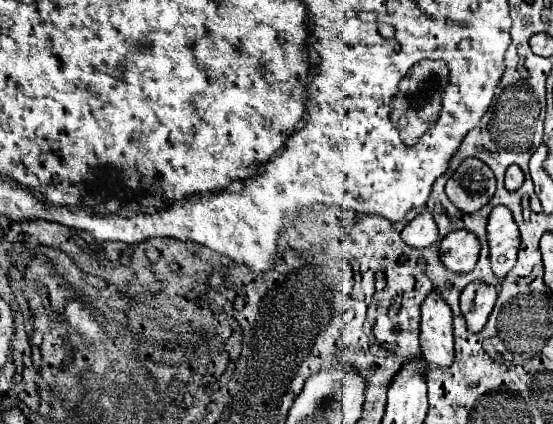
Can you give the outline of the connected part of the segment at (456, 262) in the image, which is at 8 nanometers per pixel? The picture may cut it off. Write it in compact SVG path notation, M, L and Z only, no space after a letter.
M456 230L450 232L440 244L440 260L452 272L472 272L478 254L480 254L480 240L474 232Z

